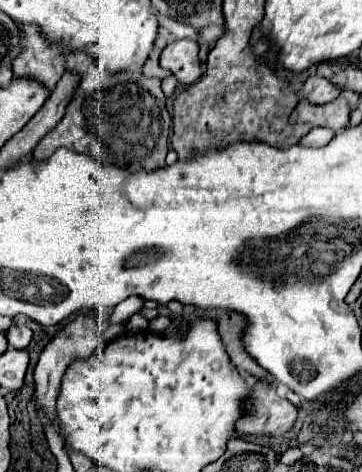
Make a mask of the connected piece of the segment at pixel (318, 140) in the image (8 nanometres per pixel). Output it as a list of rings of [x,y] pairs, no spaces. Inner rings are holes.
[[[315,127],[315,129],[311,129],[311,133],[307,137],[301,139],[301,145],[307,145],[307,147],[323,147],[333,137],[335,137],[335,131],[327,129],[327,127]]]

